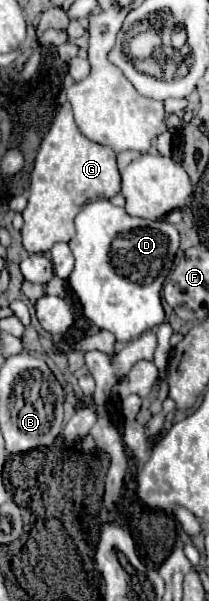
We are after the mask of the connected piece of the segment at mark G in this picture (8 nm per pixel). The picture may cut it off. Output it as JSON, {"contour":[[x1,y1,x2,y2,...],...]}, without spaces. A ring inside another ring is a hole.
{"contour":[[63,104,57,112,55,122,45,134,33,174,27,208,23,210,23,246,29,254,45,254,57,242,69,242,75,234,73,220,79,214,81,206,99,198,113,198,121,192,121,176,115,164,115,152,109,146,101,146,85,138,75,120,69,104]]}

